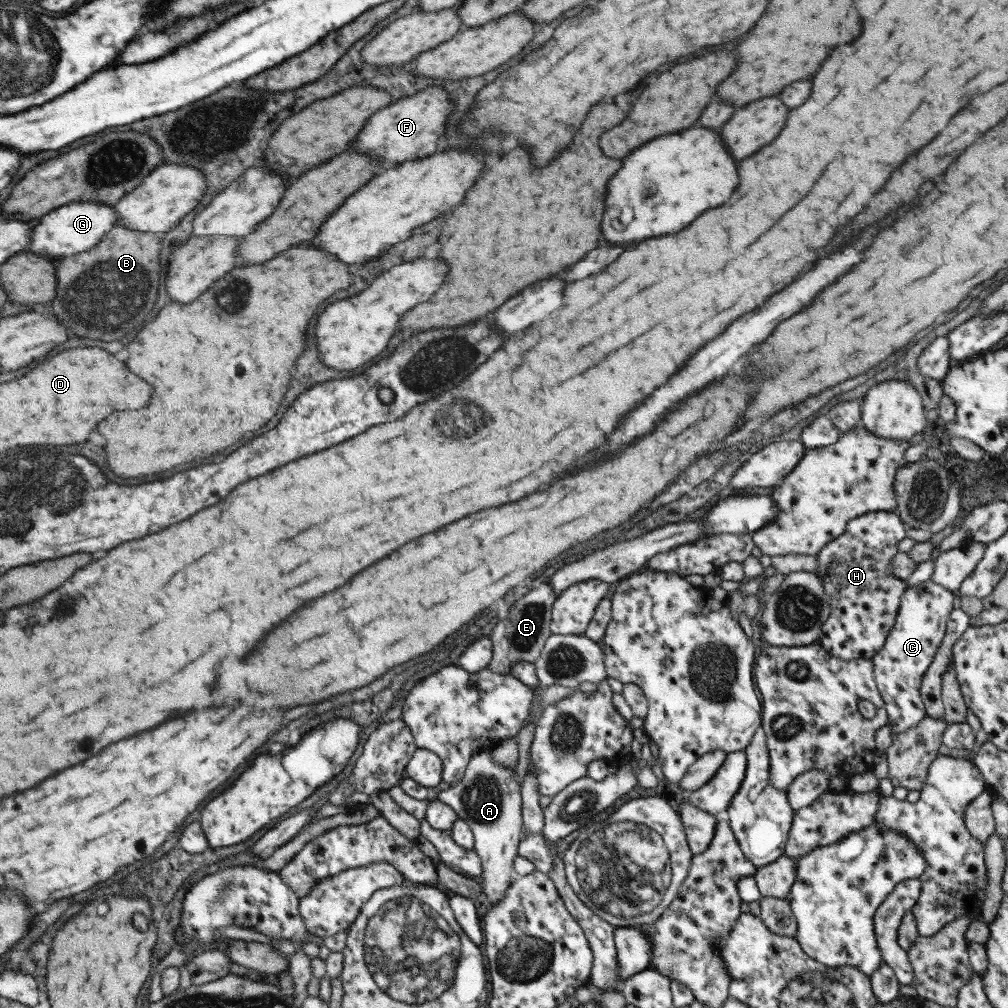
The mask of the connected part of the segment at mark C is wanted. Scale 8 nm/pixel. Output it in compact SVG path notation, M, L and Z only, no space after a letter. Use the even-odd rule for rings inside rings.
M925 581L921 585L906 588L900 596L895 623L887 633L884 645L871 658L874 684L886 710L886 725L892 734L915 726L926 714L919 684L931 664L946 629L947 617L953 610L953 592Z

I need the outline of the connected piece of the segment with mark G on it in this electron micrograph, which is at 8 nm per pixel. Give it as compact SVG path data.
M95 201L70 202L50 210L33 222L30 232L29 251L58 262L65 257L93 248L113 227L116 226L114 206Z

